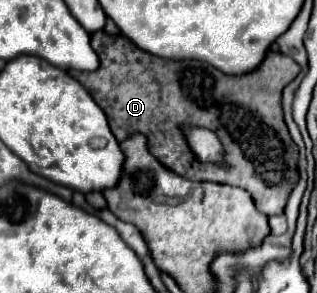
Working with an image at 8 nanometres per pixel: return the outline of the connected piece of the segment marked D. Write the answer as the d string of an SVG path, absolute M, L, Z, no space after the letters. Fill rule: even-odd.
M105 31L91 35L91 45L99 55L101 67L95 73L71 73L95 99L95 103L103 109L109 119L109 127L113 135L123 141L127 135L143 133L149 139L149 151L171 171L179 173L191 181L215 181L233 187L245 189L257 207L259 213L271 217L281 215L293 187L299 181L299 149L293 143L281 107L281 95L285 85L289 85L299 75L299 65L291 61L291 57L283 57L281 53L269 51L265 61L251 73L241 77L229 77L219 73L207 63L201 61L167 61L161 57L151 57L149 53L137 49L129 39L123 35L115 37L107 35ZM185 125L189 127L205 127L217 133L225 149L225 163L227 167L219 167L213 163L201 163L195 159L193 151L187 145Z

